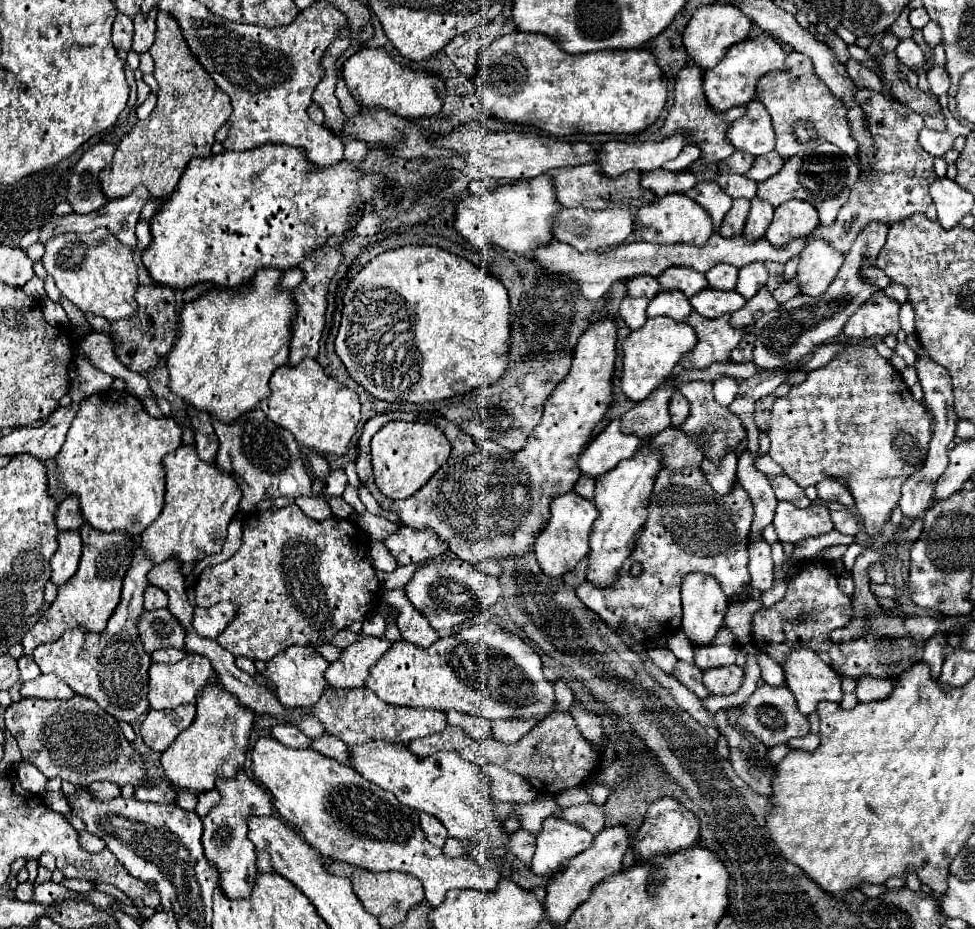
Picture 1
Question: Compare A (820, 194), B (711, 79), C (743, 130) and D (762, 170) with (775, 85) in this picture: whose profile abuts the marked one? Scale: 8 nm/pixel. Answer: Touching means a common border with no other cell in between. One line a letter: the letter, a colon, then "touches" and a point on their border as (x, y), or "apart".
A: touches (819, 144)
B: touches (769, 72)
C: touches (771, 120)
D: touches (778, 154)

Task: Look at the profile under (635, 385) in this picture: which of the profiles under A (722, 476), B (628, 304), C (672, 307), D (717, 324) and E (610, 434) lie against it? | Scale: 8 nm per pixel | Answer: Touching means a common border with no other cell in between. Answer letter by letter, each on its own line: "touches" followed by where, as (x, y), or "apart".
A: apart
B: touches (641, 326)
C: touches (669, 317)
D: touches (696, 343)
E: apart

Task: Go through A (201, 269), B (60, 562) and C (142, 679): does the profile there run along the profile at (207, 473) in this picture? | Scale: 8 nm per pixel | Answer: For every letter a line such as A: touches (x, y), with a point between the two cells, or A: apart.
A: apart
B: apart
C: touches (144, 552)

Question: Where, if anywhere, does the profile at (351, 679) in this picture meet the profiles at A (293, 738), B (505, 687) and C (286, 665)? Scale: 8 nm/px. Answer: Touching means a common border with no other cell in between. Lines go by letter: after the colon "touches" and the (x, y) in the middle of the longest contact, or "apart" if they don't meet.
A: apart
B: touches (376, 662)
C: touches (324, 676)

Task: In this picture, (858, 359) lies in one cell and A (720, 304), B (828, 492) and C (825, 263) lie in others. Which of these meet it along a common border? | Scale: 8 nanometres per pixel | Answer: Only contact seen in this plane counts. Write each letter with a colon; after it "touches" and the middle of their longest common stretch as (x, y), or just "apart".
A: apart
B: touches (851, 496)
C: apart

